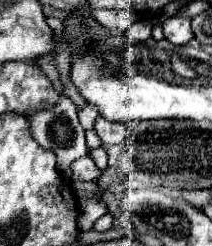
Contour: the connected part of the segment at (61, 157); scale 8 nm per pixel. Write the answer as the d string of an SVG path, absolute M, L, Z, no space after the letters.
M60 95L58 103L54 107L32 111L28 115L28 121L30 121L30 133L32 133L32 137L44 149L50 149L50 151L56 153L56 157L58 157L58 169L62 171L64 177L70 177L70 165L72 165L72 161L76 161L78 157L88 155L86 141L84 141L84 129L82 129L80 121L78 121L76 105L70 101L70 97Z

